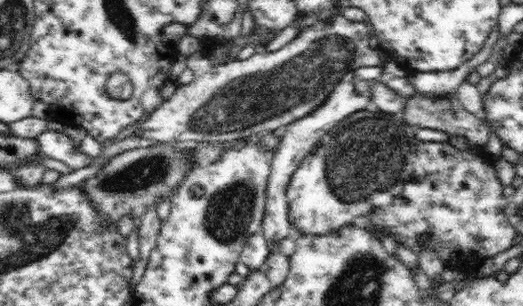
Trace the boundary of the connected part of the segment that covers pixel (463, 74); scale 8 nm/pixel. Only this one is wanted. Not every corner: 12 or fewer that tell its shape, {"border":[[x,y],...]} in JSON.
{"border":[[494,26],[478,54],[444,72],[415,72],[417,94],[447,95],[484,63],[496,44]]}

